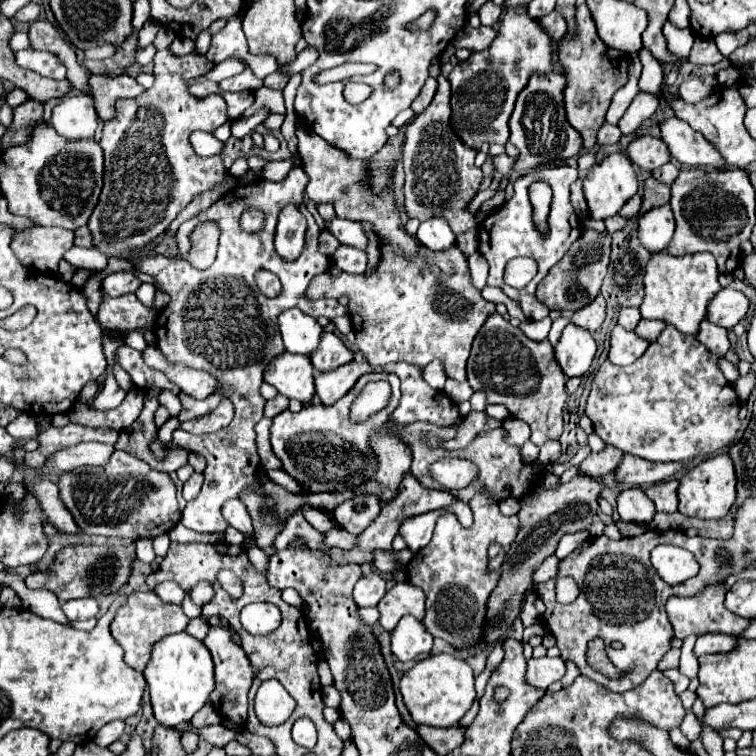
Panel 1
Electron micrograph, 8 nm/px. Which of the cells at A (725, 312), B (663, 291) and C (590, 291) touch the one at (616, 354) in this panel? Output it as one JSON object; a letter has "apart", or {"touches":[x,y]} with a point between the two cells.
{"A":"apart","B":"apart","C":"apart"}

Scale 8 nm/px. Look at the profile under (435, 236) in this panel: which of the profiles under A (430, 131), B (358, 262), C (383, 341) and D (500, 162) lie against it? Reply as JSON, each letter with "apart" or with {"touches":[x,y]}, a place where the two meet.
{"A":{"touches":[442,218]},"B":"apart","C":{"touches":[431,248]},"D":"apart"}

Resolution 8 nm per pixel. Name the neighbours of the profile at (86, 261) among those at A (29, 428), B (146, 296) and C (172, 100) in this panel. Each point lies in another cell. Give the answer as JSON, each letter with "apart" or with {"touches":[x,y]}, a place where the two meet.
{"A":"apart","B":"apart","C":{"touches":[100,251]}}

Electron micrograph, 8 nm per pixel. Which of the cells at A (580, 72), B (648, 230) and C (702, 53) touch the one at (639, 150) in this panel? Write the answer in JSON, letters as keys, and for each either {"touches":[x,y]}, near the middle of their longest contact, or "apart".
{"A":"apart","B":"apart","C":"apart"}

